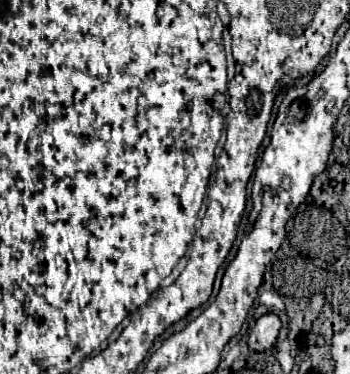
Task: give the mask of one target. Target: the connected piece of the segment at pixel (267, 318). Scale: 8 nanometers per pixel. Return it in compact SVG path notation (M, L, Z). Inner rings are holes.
M266 313L262 315L254 329L250 331L250 339L248 339L248 345L250 349L262 353L262 351L268 351L274 347L276 343L276 337L278 337L278 331L280 331L280 319L276 313Z

